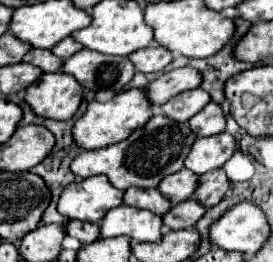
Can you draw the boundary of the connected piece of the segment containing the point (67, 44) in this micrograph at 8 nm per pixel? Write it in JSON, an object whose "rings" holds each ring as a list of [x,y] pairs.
{"rings":[[[70,36],[70,38],[64,38],[62,42],[58,42],[54,48],[52,48],[52,52],[56,54],[56,56],[60,56],[60,58],[70,58],[70,56],[74,56],[76,52],[80,52],[82,50],[82,46]]]}

